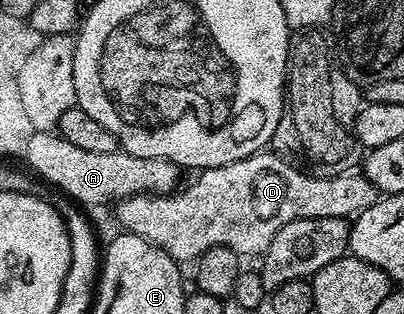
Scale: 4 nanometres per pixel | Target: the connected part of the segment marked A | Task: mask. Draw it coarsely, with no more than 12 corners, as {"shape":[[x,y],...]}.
{"shape":[[52,131],[22,155],[85,208],[177,190],[181,168]]}

